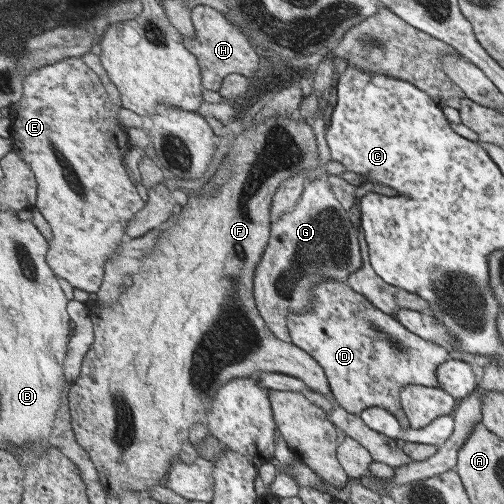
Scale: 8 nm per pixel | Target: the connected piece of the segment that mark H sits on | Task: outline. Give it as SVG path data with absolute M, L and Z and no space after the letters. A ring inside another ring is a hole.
M199 5L192 9L192 21L196 28L195 38L185 37L184 44L200 60L205 89L219 92L223 80L229 74L237 73L246 78L257 74L261 66L259 51L255 50L249 35L231 22L225 13L212 6Z

